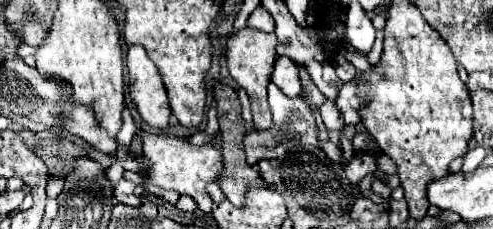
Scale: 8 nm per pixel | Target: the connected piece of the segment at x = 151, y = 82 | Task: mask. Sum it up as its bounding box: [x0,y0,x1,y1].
[126,46,171,128]

